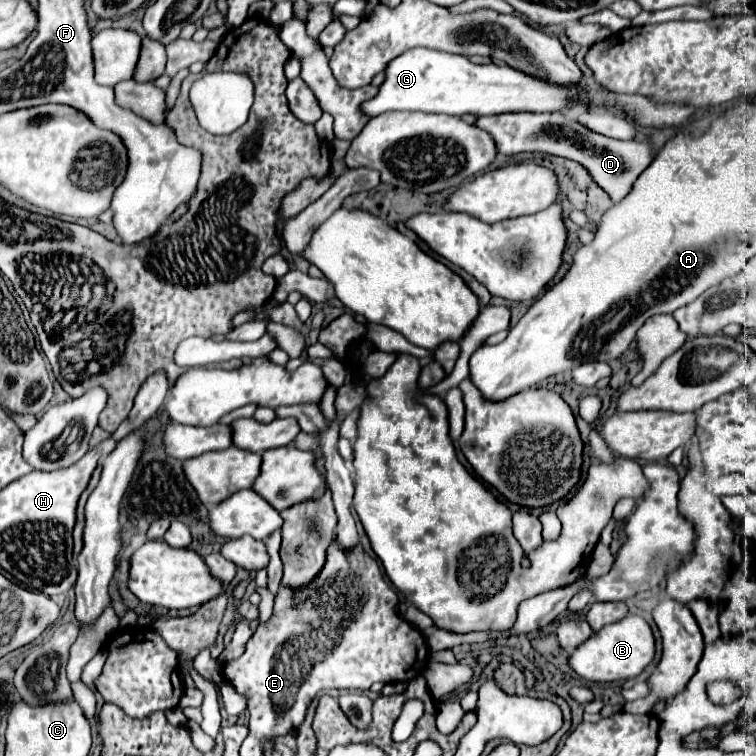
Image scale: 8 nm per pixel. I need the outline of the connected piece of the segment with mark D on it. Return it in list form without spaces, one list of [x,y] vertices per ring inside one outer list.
[[[503,113],[491,117],[479,117],[477,127],[491,133],[495,139],[499,153],[515,155],[515,153],[549,153],[557,157],[565,157],[571,161],[579,161],[589,169],[589,175],[605,193],[609,193],[613,203],[619,203],[623,197],[629,195],[637,177],[649,167],[655,157],[655,151],[649,143],[641,141],[619,141],[595,131],[589,131],[575,119],[567,119],[561,113]]]

